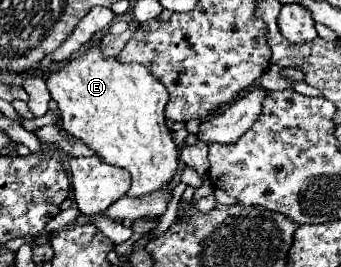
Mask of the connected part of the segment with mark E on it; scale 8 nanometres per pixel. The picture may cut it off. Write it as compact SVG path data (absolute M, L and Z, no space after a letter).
M95 42L83 52L83 56L67 60L65 66L59 70L47 72L45 82L51 92L51 98L57 102L61 110L63 128L75 138L83 140L89 148L93 148L95 154L101 156L105 162L121 166L131 174L133 184L127 192L129 196L143 196L153 190L159 190L175 176L175 170L179 166L177 146L169 136L169 128L165 126L165 114L163 114L169 94L165 86L161 86L161 82L151 76L147 66L139 62L129 62L129 64L119 62L119 56L105 58L101 42Z

